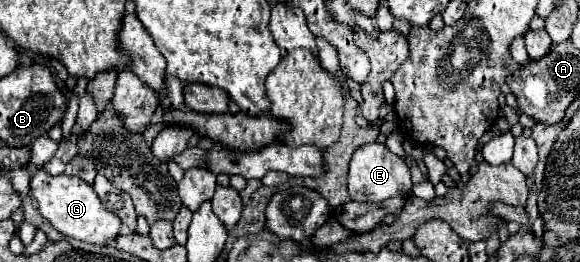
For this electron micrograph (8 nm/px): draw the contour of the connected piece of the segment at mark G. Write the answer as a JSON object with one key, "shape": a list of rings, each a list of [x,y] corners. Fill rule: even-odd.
{"shape":[[[40,168],[34,176],[30,176],[30,194],[36,198],[40,214],[68,238],[76,238],[90,244],[106,244],[108,240],[114,240],[120,234],[120,220],[102,206],[94,188],[78,176],[50,176]]]}

